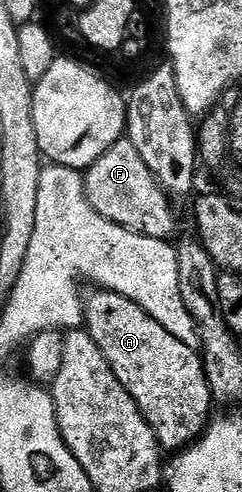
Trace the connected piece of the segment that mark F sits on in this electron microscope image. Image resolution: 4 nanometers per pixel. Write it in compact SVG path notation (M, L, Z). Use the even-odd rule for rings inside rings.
M127 137L111 145L95 165L88 167L84 176L85 192L95 213L107 217L107 221L156 239L172 240L178 234L177 219L173 216L174 200L158 185L151 169L147 169L143 157L139 157Z

